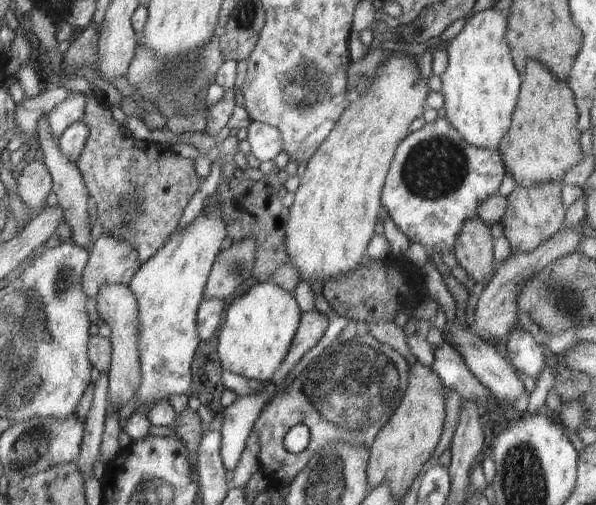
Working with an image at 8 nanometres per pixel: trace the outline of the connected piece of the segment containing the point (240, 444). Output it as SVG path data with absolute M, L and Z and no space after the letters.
M265 382L260 394L237 396L235 401L223 412L220 426L220 450L225 470L234 472L240 464L249 434L254 430L256 420L266 404L272 402L278 388L274 382Z

